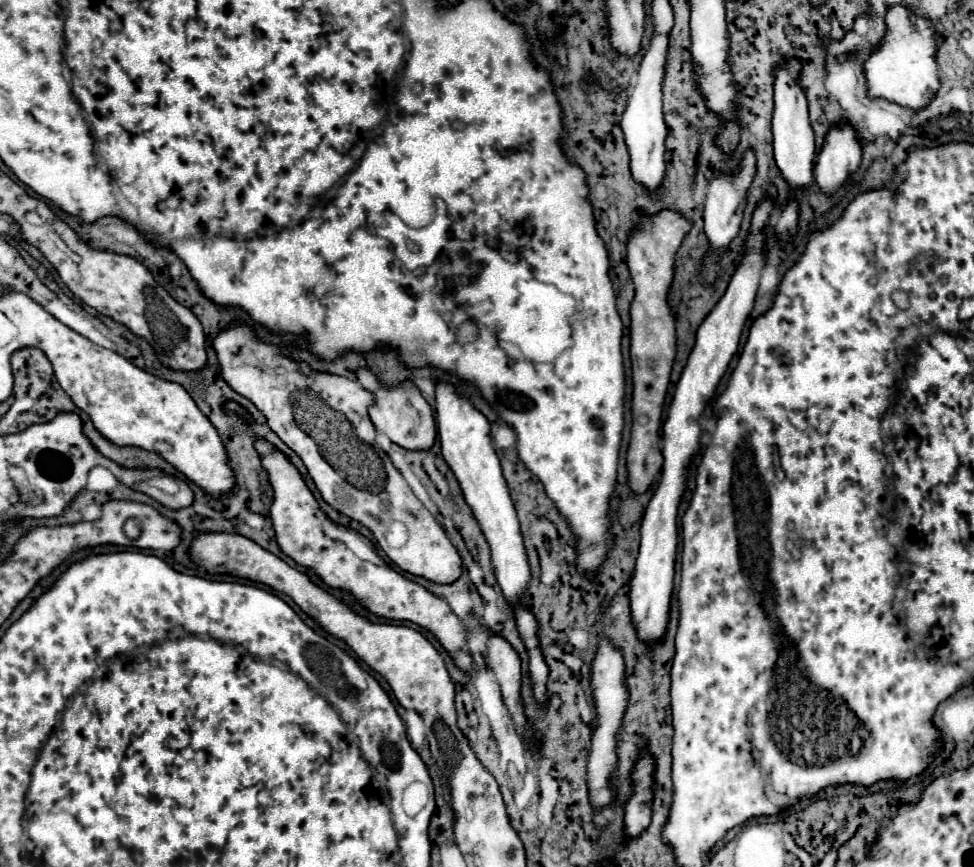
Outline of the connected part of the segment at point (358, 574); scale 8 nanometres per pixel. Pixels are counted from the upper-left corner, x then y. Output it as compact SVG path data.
M264 439L256 441L256 451L262 457L262 465L268 471L270 485L274 489L274 503L270 507L270 517L278 531L280 549L286 551L286 555L292 557L298 565L312 569L326 585L334 589L350 591L356 597L356 601L362 603L368 611L386 619L412 621L428 629L442 643L442 647L452 653L456 665L462 671L472 673L472 657L462 647L464 637L466 637L466 625L452 613L450 605L444 599L434 597L422 585L406 579L404 575L394 571L390 565L386 563L374 565L370 561L362 561L342 541L328 537L322 529L320 517L316 515L320 507L312 491L306 487L298 469L286 459L286 455L282 455L276 447L272 447Z

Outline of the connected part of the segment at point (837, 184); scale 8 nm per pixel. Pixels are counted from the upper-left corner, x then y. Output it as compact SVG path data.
M834 127L816 159L814 183L824 195L836 193L858 171L862 149L852 127Z

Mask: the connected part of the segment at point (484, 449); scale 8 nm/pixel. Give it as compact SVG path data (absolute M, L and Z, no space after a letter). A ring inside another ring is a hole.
M438 381L436 383L436 421L438 421L438 433L440 433L440 445L442 455L454 475L458 477L458 483L462 487L462 493L466 497L466 503L472 507L488 543L492 549L492 563L494 573L498 579L498 585L504 593L504 599L514 611L516 617L516 629L524 641L526 653L528 653L528 677L532 685L532 695L540 703L540 707L548 705L546 695L546 681L548 681L548 663L544 661L540 639L538 639L538 621L532 613L532 609L522 607L522 595L526 593L530 585L530 565L520 533L520 525L516 519L516 511L506 487L506 481L502 477L500 459L490 443L490 423L488 419L464 397L456 391L456 385Z

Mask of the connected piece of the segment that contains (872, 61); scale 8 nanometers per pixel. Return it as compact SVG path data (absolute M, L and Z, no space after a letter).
M890 5L884 15L886 31L876 49L866 55L864 75L868 85L868 97L882 97L890 103L908 109L924 109L940 89L936 51L942 43L942 35L936 31L928 17L912 13L908 5Z

